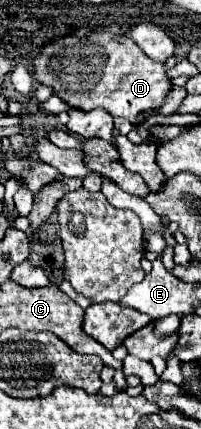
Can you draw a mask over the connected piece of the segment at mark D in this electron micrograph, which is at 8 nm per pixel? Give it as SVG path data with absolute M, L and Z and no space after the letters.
M95 31L87 37L59 37L47 43L41 53L33 59L33 77L41 83L53 89L53 93L69 103L75 109L81 111L93 111L97 107L111 113L111 117L125 117L129 121L135 121L139 113L143 111L155 111L163 105L167 93L171 91L171 79L165 73L163 63L157 63L149 59L139 45L135 45L133 39L125 35L115 35L109 31Z

